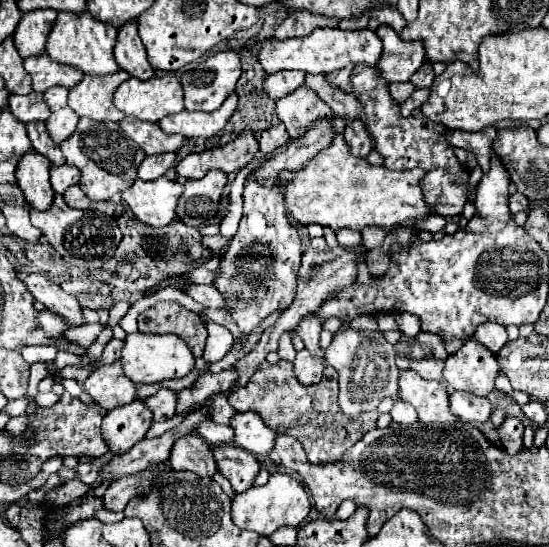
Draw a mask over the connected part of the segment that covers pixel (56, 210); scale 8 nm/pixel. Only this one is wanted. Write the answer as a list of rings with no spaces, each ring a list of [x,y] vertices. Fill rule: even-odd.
[[[62,195],[54,197],[54,203],[48,211],[30,211],[32,225],[40,231],[68,231],[66,227],[76,227],[76,209],[68,207]]]

